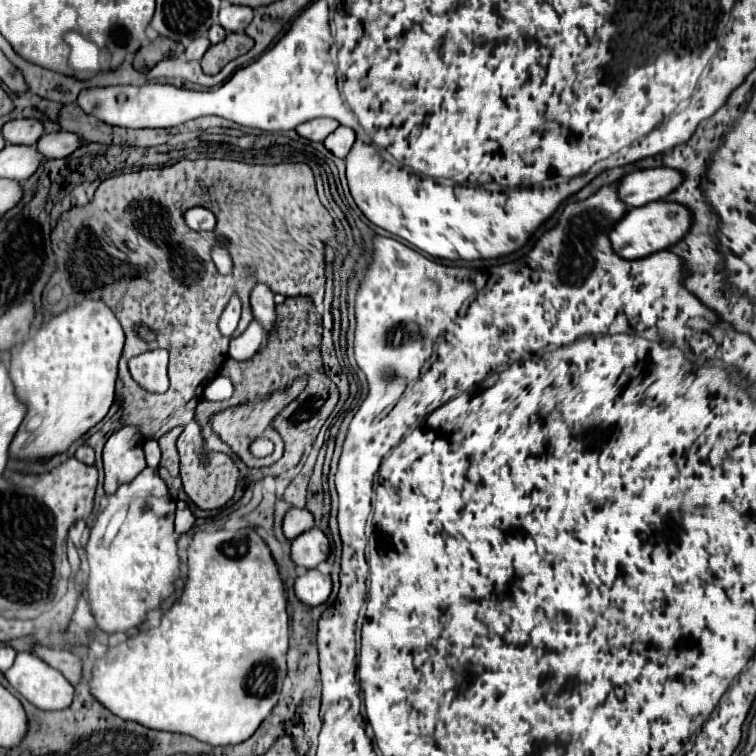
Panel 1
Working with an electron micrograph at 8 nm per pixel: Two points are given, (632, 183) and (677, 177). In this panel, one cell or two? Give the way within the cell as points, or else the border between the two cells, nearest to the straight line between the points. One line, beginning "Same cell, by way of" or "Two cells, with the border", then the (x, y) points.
Same cell, by way of (654, 176)

